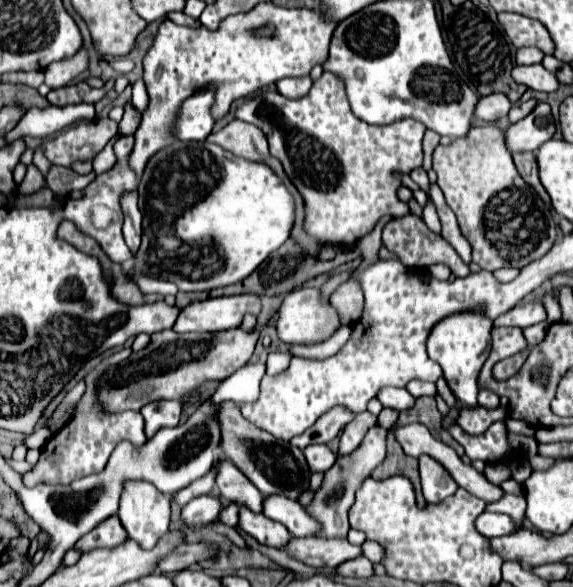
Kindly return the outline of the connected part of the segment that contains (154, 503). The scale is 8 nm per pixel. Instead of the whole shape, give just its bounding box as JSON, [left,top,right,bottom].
[120,482,170,548]

